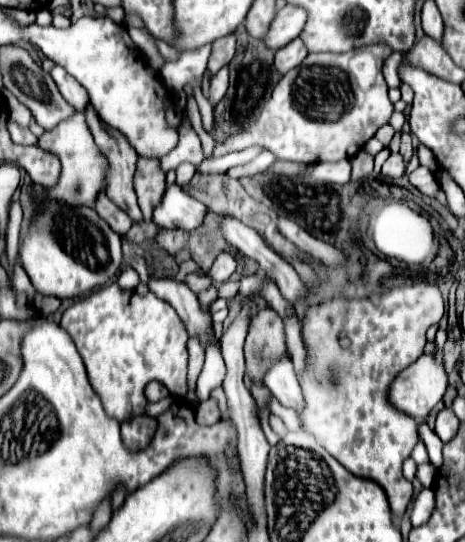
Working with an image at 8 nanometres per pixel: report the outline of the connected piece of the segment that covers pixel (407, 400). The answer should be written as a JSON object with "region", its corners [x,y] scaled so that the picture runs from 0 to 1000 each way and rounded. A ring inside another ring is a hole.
{"region":[[[908,655],[839,707],[839,744],[890,773],[912,773],[951,736],[959,714],[963,692],[951,670],[933,655]]]}

